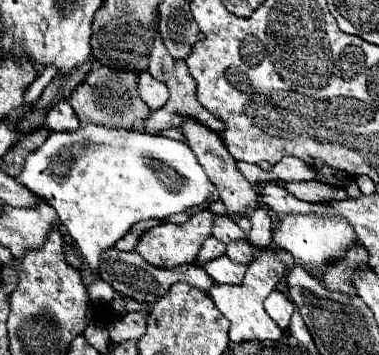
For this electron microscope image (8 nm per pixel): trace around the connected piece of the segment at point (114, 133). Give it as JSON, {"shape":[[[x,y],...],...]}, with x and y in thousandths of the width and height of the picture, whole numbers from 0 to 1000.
{"shape":[[[256,349],[214,355],[198,372],[140,372],[108,417],[77,434],[55,490],[45,496],[45,513],[150,592],[161,625],[177,637],[187,670],[203,682],[219,727],[245,761],[251,800],[235,806],[230,823],[251,856],[282,856],[303,839],[303,817],[256,772],[266,710],[298,699],[303,682],[325,670],[351,631],[372,620],[435,620],[456,603],[493,597],[499,586],[578,563],[573,530],[557,518],[541,479],[530,479],[530,462],[488,400],[377,377],[361,366],[272,361]]]}

